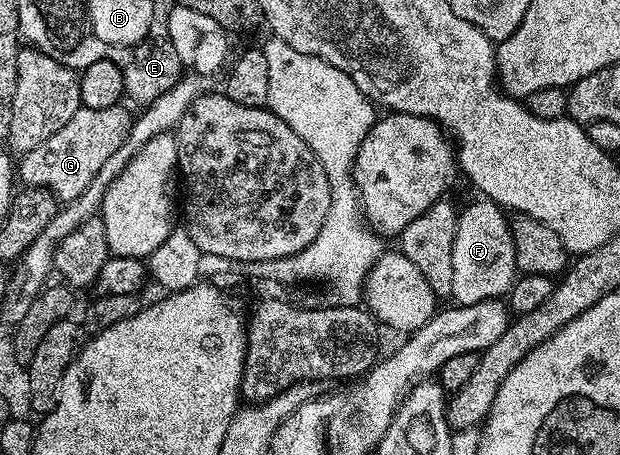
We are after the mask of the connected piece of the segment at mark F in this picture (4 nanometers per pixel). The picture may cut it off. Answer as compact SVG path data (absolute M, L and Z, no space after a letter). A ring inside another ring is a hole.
M487 198L479 200L479 203L470 203L458 211L456 237L452 241L452 299L460 307L476 305L489 299L501 300L516 282L516 253L507 214L499 204Z

